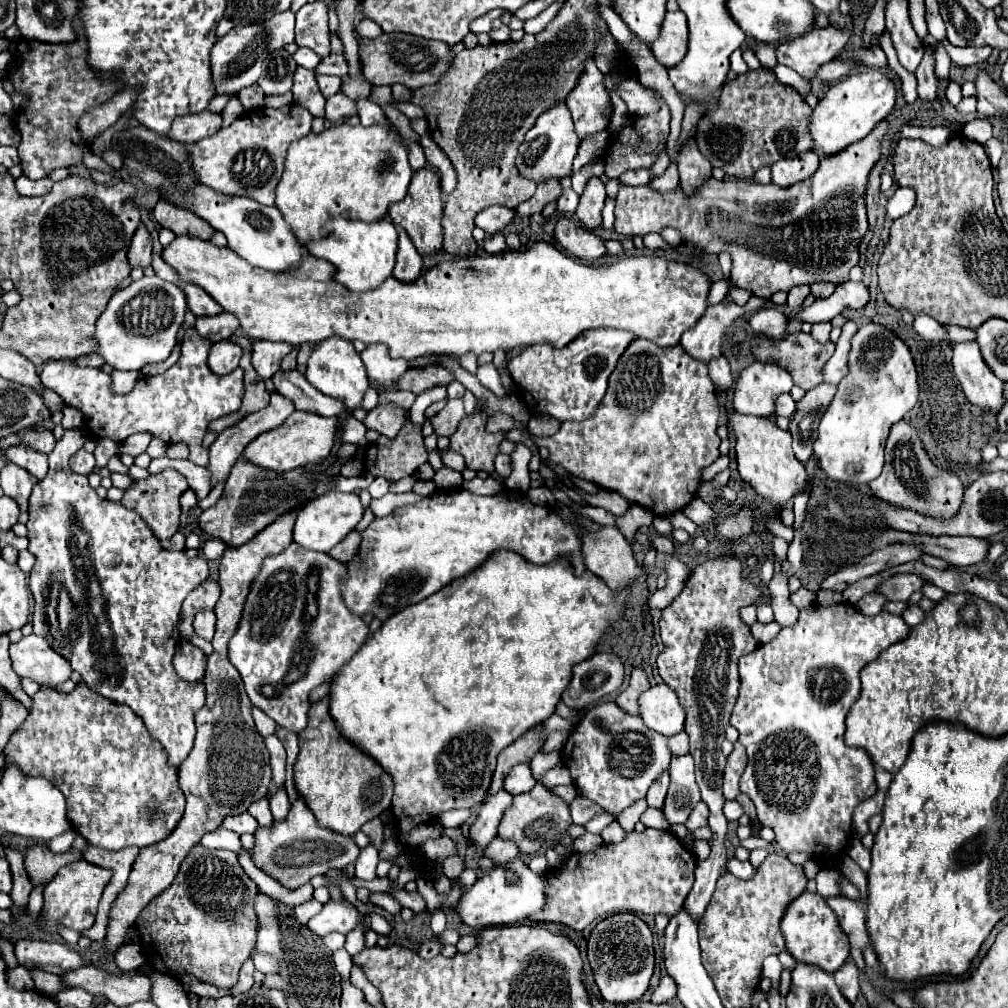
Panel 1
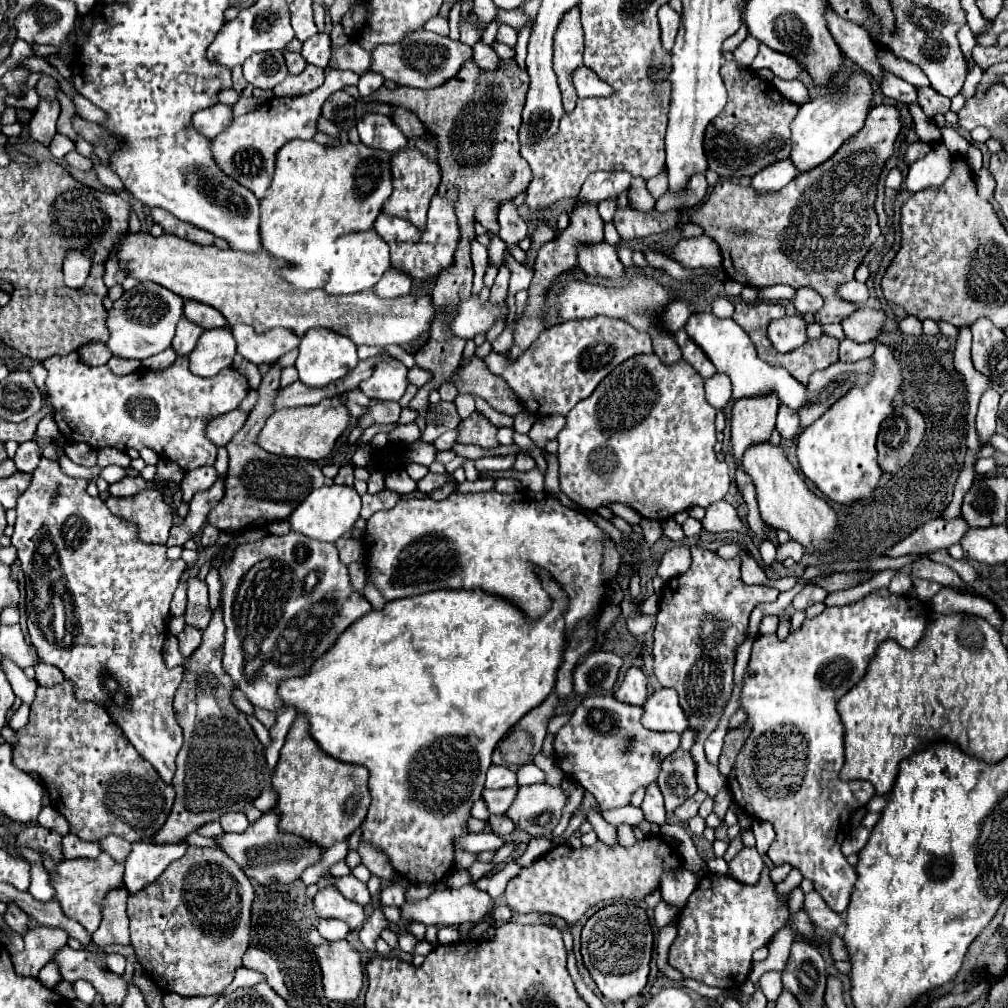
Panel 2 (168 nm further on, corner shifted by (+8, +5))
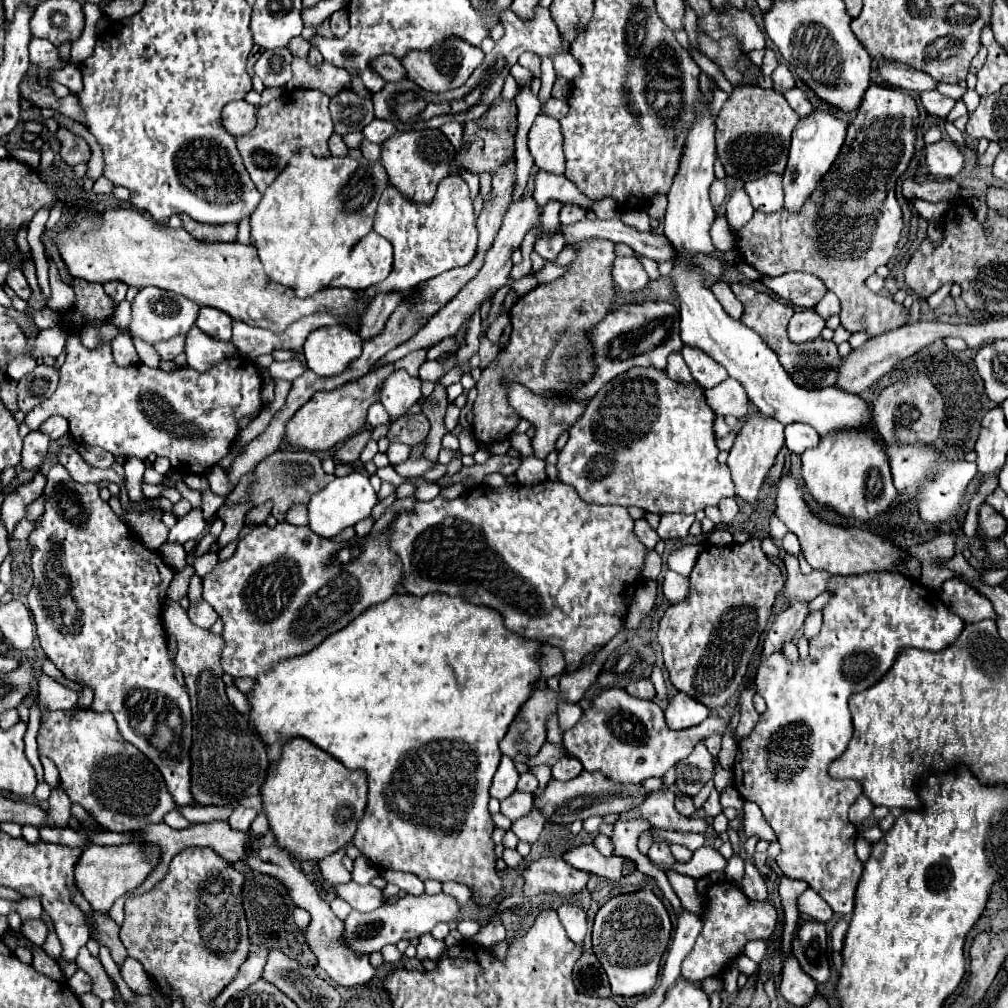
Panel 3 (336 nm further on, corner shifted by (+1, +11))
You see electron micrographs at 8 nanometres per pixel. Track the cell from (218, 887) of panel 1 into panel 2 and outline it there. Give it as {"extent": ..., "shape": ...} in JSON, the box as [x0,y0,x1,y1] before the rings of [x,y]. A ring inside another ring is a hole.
{"extent":[128,847,254,997],"shape":[[[188,847],[188,851],[184,853],[182,859],[170,863],[166,867],[166,871],[146,889],[138,891],[136,895],[132,895],[128,899],[128,919],[130,919],[130,937],[132,937],[132,947],[136,951],[136,957],[140,961],[140,965],[144,967],[144,971],[152,977],[152,981],[164,991],[164,993],[178,993],[182,997],[192,997],[192,995],[218,995],[222,993],[234,979],[234,973],[238,967],[242,967],[242,955],[248,949],[248,941],[250,941],[250,905],[254,899],[254,889],[248,881],[248,877],[242,873],[242,869],[238,869],[238,865],[234,861],[230,861],[230,857],[226,857],[226,853],[222,853],[220,849],[200,849],[200,847]]]}

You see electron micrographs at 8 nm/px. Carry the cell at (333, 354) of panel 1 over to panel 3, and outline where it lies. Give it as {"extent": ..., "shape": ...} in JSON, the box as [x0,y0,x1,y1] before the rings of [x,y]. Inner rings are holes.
{"extent":[305,325,361,377],"shape":[[[341,325],[321,327],[311,331],[305,341],[307,367],[319,377],[339,375],[361,355],[361,337]]]}

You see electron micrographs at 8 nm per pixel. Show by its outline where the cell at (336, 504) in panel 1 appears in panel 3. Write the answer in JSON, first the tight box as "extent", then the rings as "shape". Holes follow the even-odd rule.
{"extent":[307,471,377,537],"shape":[[[353,471],[345,477],[337,477],[329,485],[325,485],[321,491],[317,491],[317,495],[313,495],[313,499],[307,505],[309,527],[321,537],[335,537],[345,527],[353,527],[361,519],[369,517],[375,503],[377,503],[377,493],[373,491],[373,487],[369,483],[369,475]]]}

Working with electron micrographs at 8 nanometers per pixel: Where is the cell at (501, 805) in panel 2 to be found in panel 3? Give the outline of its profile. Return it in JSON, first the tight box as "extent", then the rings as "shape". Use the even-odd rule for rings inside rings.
{"extent":[517,773,537,793],"shape":[[[523,773],[523,775],[519,777],[517,791],[529,791],[529,793],[535,793],[535,791],[537,791],[537,779],[535,779],[535,775]]]}

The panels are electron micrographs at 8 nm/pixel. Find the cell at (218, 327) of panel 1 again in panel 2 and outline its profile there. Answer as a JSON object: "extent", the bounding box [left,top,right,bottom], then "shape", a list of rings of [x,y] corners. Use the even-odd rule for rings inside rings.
{"extent":[172,317,204,357],"shape":[[[182,317],[182,321],[178,323],[174,341],[172,341],[172,349],[176,351],[176,355],[180,355],[180,357],[190,355],[190,351],[194,349],[196,341],[202,333],[204,333],[204,329],[198,329],[198,325],[194,325]]]}

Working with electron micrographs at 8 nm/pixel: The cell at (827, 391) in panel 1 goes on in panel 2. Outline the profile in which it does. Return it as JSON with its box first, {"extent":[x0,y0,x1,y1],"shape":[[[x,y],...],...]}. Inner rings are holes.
{"extent":[802,359,874,427],"shape":[[[862,359],[856,363],[834,363],[822,371],[816,371],[806,385],[808,391],[818,391],[818,397],[810,399],[810,405],[802,409],[802,427],[808,427],[822,417],[840,397],[854,387],[864,387],[874,373],[874,361]]]}

